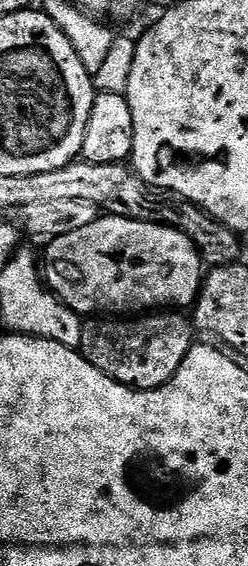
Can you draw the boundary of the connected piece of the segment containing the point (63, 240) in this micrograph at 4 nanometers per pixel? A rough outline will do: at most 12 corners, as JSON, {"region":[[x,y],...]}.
{"region":[[101,215],[51,238],[42,276],[81,315],[195,306],[179,229]]}

